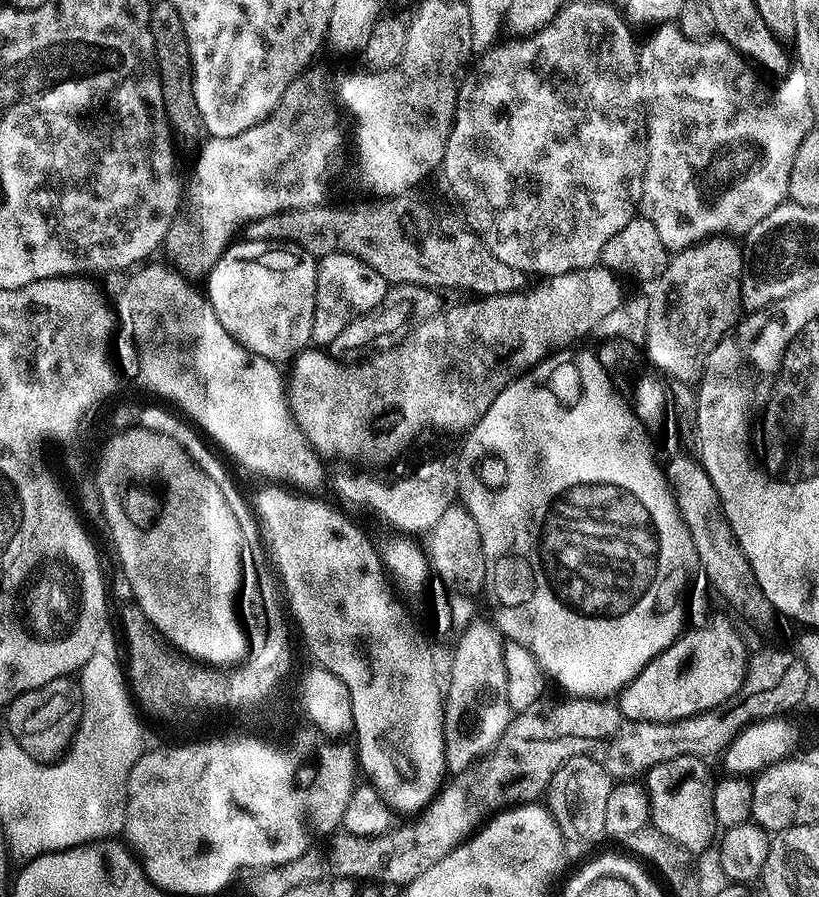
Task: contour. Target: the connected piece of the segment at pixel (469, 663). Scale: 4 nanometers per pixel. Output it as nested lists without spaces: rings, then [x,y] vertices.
[[[491,619],[472,620],[464,628],[464,633],[456,640],[456,649],[452,652],[452,665],[448,668],[448,684],[446,680],[446,691],[444,698],[444,763],[449,773],[464,772],[472,763],[475,763],[485,752],[491,749],[496,739],[504,733],[506,726],[511,722],[514,713],[510,710],[510,702],[506,702],[506,662],[502,662],[504,653],[504,640],[501,637],[499,628],[492,623]]]

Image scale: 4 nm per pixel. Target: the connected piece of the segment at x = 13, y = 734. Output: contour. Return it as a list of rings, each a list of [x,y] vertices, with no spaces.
[[[71,679],[46,682],[46,686],[38,686],[38,690],[30,690],[7,705],[7,735],[16,740],[18,746],[22,746],[26,754],[30,754],[30,758],[39,760],[42,764],[53,763],[68,751],[68,745],[76,735],[81,707],[81,693]]]

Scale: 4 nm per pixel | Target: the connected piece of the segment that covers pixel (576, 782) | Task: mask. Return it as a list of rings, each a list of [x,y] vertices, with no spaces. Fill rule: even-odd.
[[[575,756],[557,763],[555,774],[548,779],[546,807],[569,845],[596,844],[605,839],[606,802],[613,783],[608,771],[588,756]]]

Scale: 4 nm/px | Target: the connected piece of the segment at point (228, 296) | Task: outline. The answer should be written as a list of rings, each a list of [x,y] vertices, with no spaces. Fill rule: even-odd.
[[[245,238],[229,244],[206,277],[206,295],[214,314],[218,314],[218,322],[222,322],[222,330],[226,330],[226,334],[234,337],[246,350],[273,360],[278,366],[287,365],[312,344],[317,263],[317,257],[294,244],[277,246]]]

